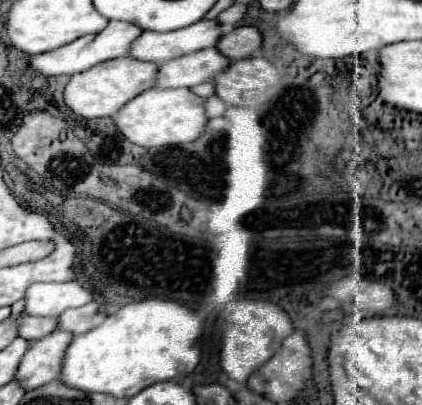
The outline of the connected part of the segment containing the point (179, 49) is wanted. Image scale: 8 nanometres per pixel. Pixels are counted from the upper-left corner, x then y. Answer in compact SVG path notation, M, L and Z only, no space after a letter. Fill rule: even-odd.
M198 21L190 27L170 33L144 31L130 47L130 57L150 63L164 63L186 53L194 53L206 47L214 47L224 29L216 21ZM156 55L156 57L150 57Z

